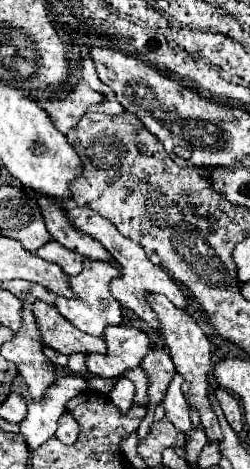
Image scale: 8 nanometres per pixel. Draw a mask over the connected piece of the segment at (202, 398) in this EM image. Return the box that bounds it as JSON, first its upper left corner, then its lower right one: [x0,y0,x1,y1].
[146,293,222,441]

